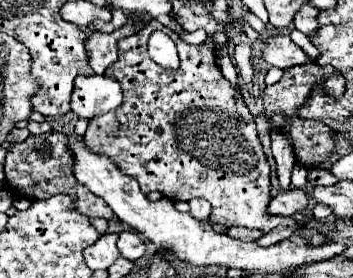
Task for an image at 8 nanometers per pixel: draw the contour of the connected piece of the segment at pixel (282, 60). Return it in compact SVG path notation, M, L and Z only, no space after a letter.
M271 36L265 40L263 44L263 60L269 62L271 66L277 68L291 68L297 64L305 64L307 62L307 54L293 44L293 40L289 36Z

